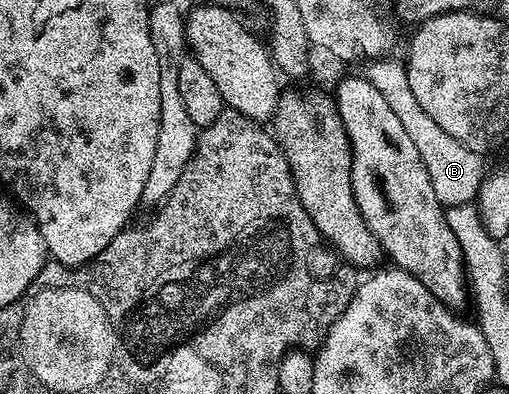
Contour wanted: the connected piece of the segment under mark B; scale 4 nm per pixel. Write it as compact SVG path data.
M393 57L373 59L367 64L366 78L382 97L386 97L390 109L394 109L398 121L406 129L406 134L414 140L414 146L422 156L422 165L426 165L426 173L430 173L430 185L434 185L434 197L445 209L457 207L466 203L472 203L480 194L480 186L486 174L485 156L477 151L466 149L446 129L442 129L432 118L426 114L426 109L414 101L414 92L410 90L408 69L403 62L400 63Z

